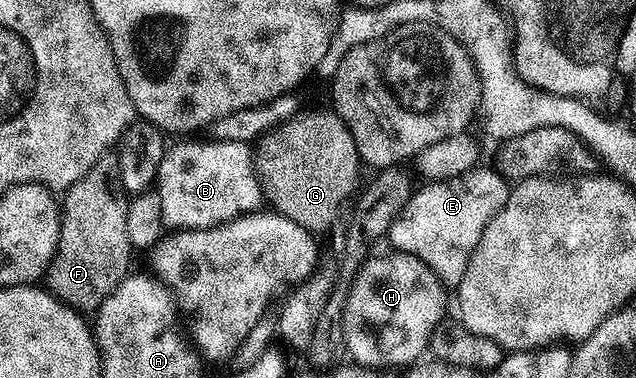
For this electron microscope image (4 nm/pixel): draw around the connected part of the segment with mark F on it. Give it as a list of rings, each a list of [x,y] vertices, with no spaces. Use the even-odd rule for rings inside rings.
[[[117,152],[105,153],[60,201],[62,231],[58,250],[44,278],[49,292],[83,315],[93,314],[131,272],[128,243],[128,194],[122,187]]]

